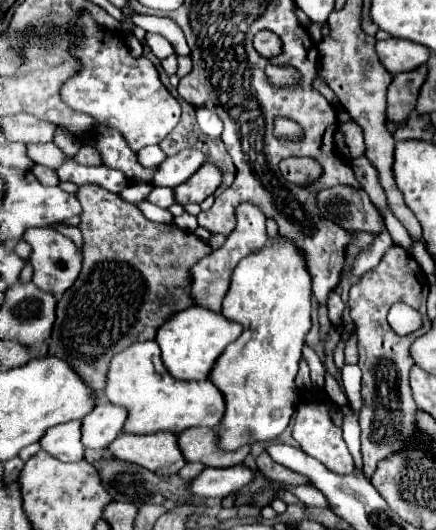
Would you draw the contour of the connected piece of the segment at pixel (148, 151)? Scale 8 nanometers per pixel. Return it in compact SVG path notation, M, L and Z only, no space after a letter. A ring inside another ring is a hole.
M146 146L138 152L138 160L144 168L156 168L160 162L164 162L166 154L160 150L160 146Z

